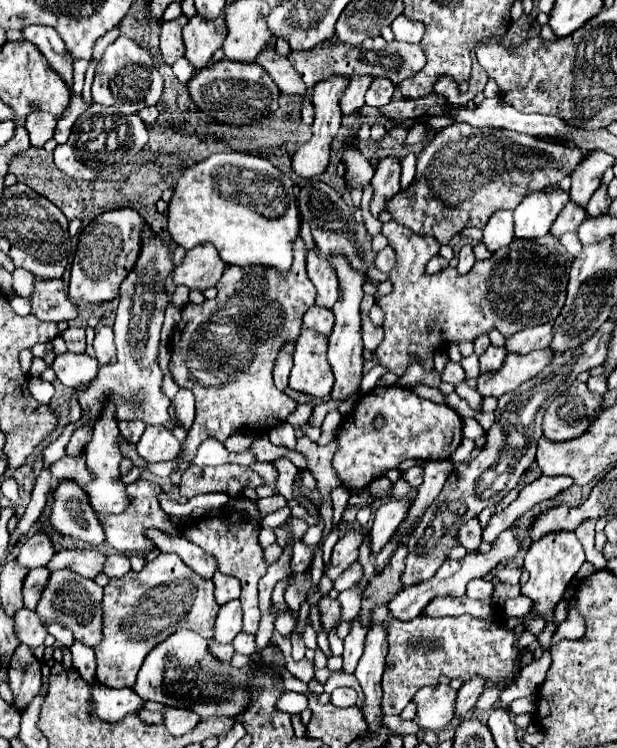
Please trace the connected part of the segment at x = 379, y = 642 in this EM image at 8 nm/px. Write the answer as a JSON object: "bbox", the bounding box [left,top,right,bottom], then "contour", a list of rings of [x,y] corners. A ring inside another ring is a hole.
{"bbox":[355,624,387,732],"contour":[[[373,624],[367,632],[365,652],[357,664],[355,676],[365,692],[365,708],[363,714],[369,720],[369,732],[381,728],[381,672],[387,656],[387,630],[383,624]]]}

